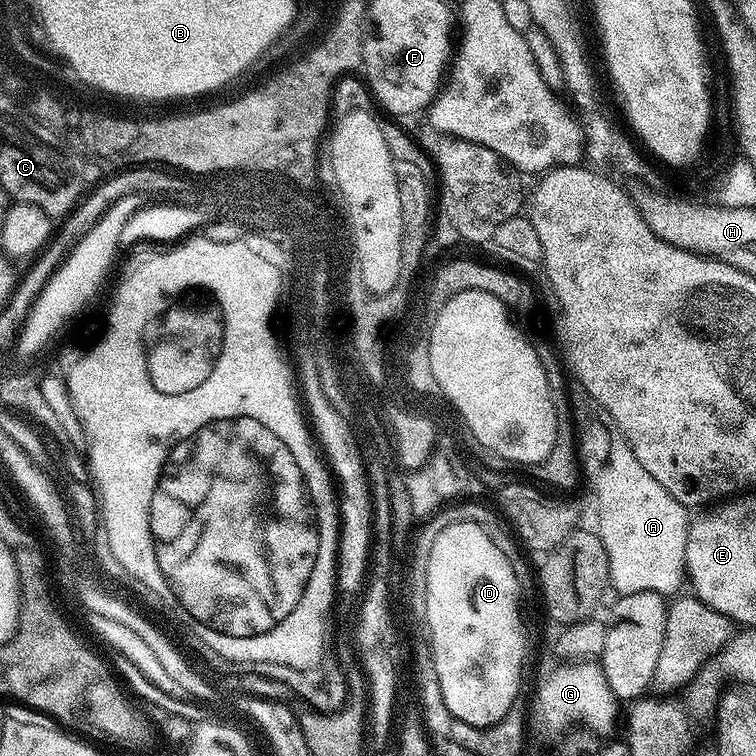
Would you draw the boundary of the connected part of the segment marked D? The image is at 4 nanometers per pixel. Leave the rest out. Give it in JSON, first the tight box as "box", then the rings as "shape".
{"box":[426,522,526,728],"shape":[[[458,522],[454,526],[449,526],[440,535],[440,541],[432,548],[432,573],[428,577],[430,578],[430,596],[426,596],[426,618],[429,626],[429,642],[432,644],[434,669],[437,670],[438,685],[441,687],[446,710],[454,718],[458,718],[470,726],[489,728],[489,726],[498,723],[502,718],[506,718],[506,714],[512,708],[512,704],[521,695],[520,675],[523,674],[524,668],[526,668],[526,661],[520,657],[520,633],[526,627],[522,622],[516,624],[516,602],[522,596],[522,592],[516,589],[519,584],[518,578],[514,578],[514,570],[510,566],[506,554],[502,554],[502,550],[498,550],[498,546],[494,546],[490,542],[490,537],[487,536],[486,530],[482,530],[482,526],[478,526],[474,522]]]}

